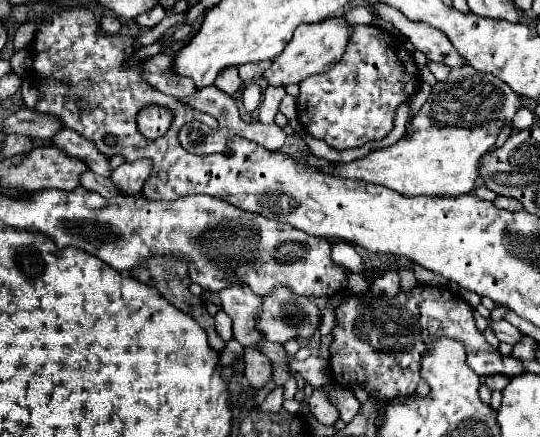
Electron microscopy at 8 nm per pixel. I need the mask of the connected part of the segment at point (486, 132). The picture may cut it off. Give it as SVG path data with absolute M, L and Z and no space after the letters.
M464 65L452 69L446 81L438 81L434 85L428 101L422 105L418 115L410 119L406 135L398 143L372 151L348 165L332 165L314 155L308 157L308 165L324 173L384 185L408 197L458 197L474 189L482 155L494 147L500 129L512 121L516 111L522 107L522 97L516 95L504 81Z

